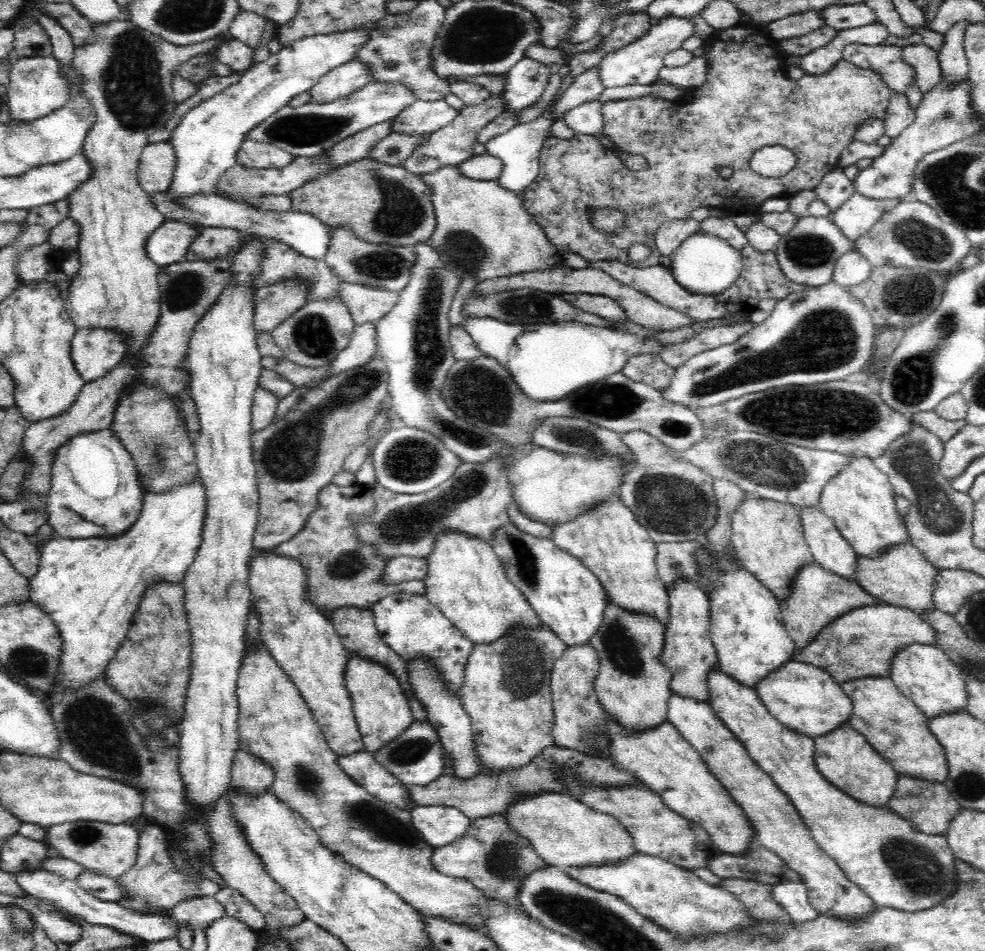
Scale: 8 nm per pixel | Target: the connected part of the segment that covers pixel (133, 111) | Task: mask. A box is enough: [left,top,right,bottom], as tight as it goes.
[65,17,225,356]

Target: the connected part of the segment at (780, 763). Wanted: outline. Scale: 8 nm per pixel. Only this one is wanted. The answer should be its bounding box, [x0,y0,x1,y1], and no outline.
[706,662,956,912]

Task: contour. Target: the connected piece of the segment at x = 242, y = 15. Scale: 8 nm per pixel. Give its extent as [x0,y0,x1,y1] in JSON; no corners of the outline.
[229,11,267,50]

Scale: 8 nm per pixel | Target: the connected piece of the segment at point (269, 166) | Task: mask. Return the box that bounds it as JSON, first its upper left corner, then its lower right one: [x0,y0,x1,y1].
[237,138,295,170]

